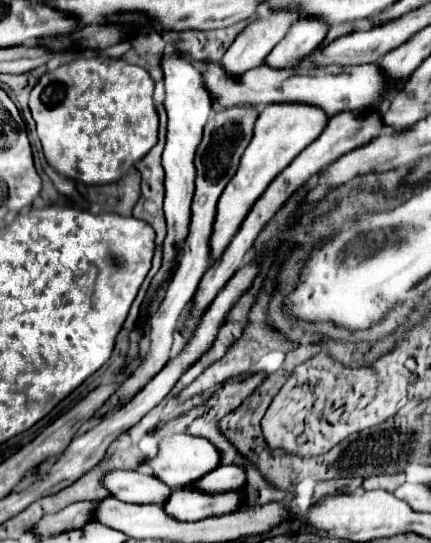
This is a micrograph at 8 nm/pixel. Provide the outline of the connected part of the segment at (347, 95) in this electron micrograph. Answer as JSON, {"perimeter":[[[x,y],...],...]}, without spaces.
{"perimeter":[[[207,63],[203,77],[209,93],[213,99],[221,103],[221,107],[237,107],[237,105],[253,105],[261,111],[265,105],[271,103],[305,103],[315,105],[333,117],[341,111],[361,111],[361,107],[387,97],[391,93],[385,85],[385,77],[381,77],[381,69],[377,65],[359,65],[359,67],[341,67],[341,65],[327,65],[327,67],[311,67],[301,65],[295,69],[271,69],[267,65],[259,65],[239,77],[229,77],[221,65]]]}

